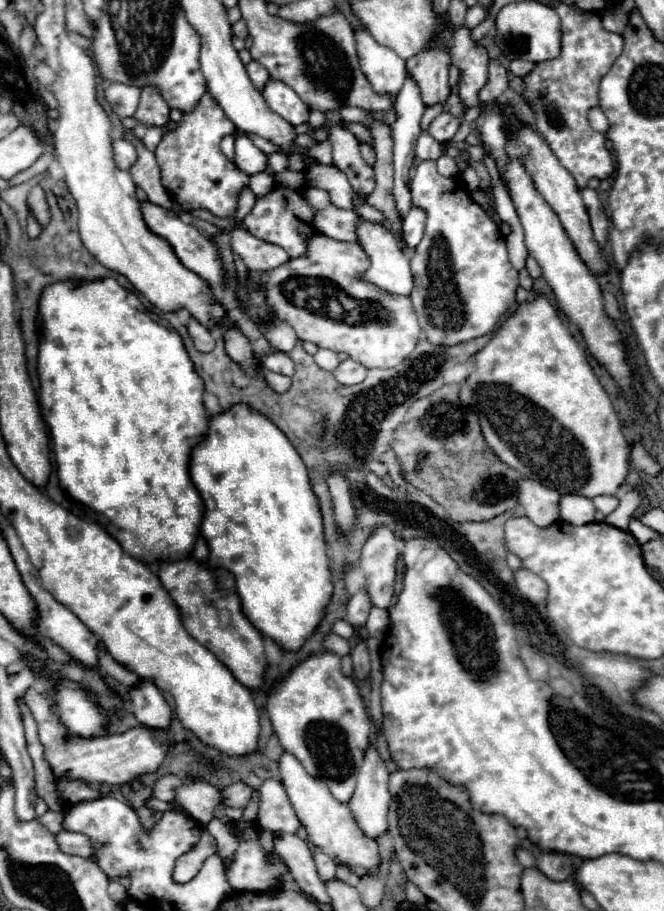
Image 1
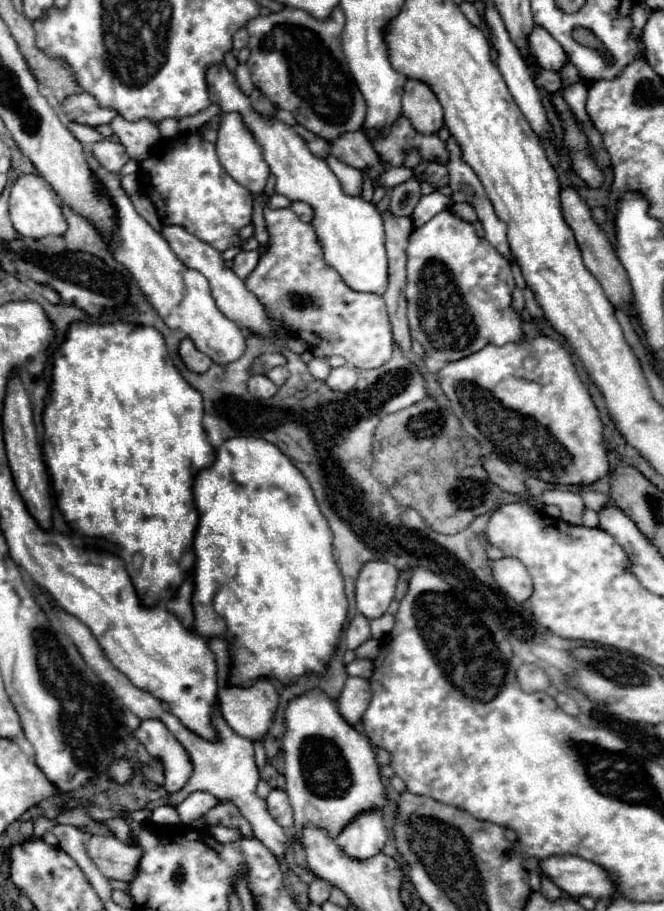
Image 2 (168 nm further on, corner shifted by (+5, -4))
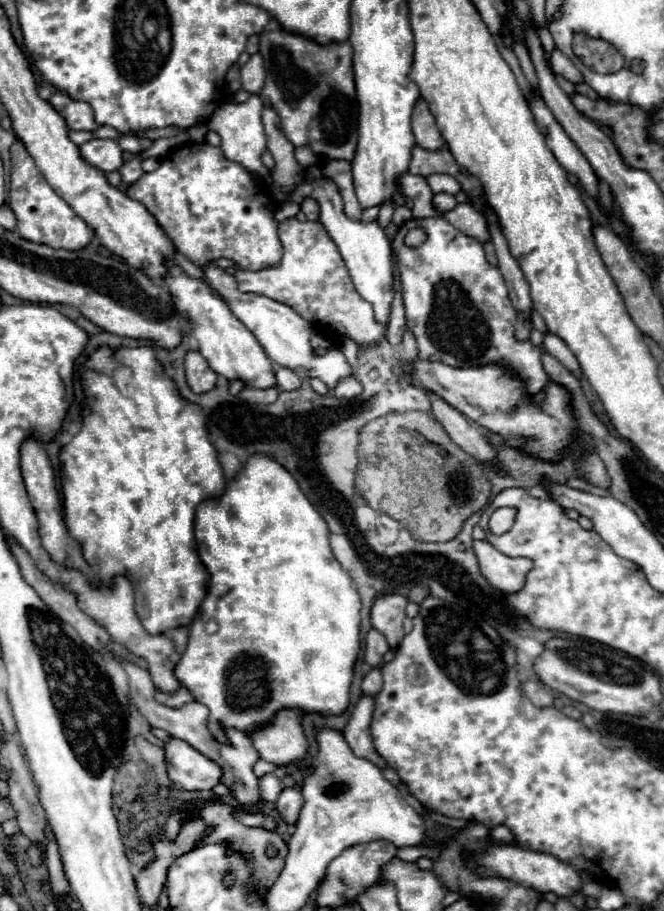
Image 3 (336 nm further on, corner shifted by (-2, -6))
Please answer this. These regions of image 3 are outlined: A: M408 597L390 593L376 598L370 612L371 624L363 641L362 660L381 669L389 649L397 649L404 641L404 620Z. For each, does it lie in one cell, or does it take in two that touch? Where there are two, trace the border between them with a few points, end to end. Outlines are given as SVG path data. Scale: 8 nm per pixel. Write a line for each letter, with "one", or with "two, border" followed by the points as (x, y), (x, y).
A: two, border (371, 627), (374, 627), (384, 637), (390, 648)

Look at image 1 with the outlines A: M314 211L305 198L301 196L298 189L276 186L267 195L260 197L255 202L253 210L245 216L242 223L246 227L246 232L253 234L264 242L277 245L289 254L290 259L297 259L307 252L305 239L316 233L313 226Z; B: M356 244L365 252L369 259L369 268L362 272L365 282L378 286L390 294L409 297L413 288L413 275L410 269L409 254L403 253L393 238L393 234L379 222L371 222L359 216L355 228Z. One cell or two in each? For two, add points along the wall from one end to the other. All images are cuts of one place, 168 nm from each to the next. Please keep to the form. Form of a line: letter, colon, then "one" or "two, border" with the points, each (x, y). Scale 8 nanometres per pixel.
A: one
B: one

